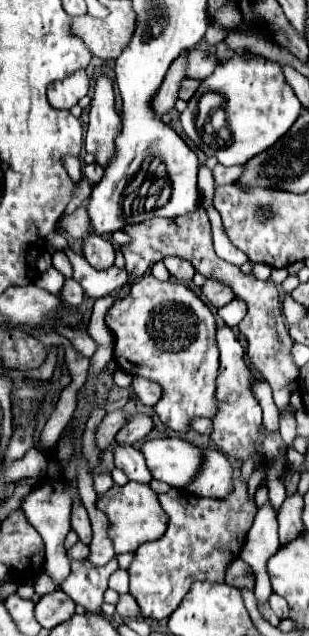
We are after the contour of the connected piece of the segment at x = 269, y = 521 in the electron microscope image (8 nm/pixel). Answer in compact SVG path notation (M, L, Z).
M266 503L262 509L258 509L254 525L248 531L246 543L240 553L240 557L252 567L252 571L256 575L254 595L260 603L268 601L268 597L272 593L266 563L278 549L280 549L280 541L278 541L276 511L270 507L270 503Z

